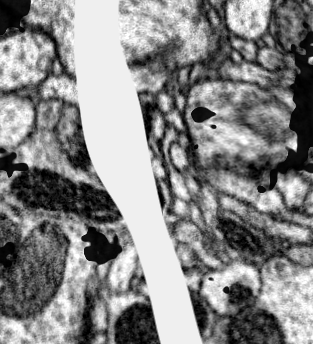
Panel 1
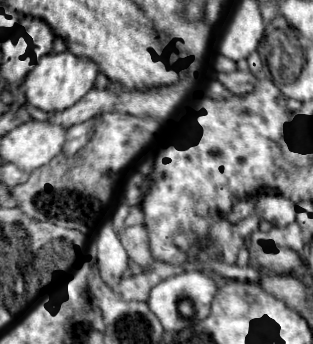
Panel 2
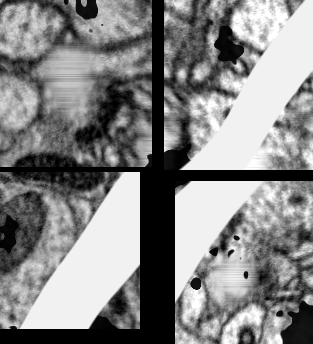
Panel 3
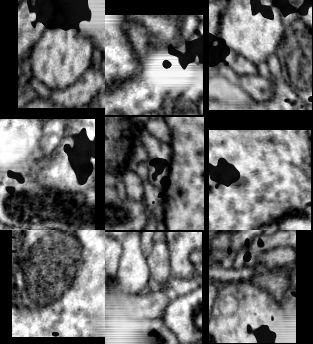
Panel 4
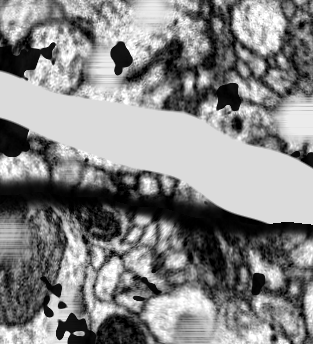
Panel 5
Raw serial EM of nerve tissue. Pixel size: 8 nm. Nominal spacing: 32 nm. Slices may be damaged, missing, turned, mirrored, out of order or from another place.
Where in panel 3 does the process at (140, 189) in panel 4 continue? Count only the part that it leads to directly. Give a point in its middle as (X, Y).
(111, 155)

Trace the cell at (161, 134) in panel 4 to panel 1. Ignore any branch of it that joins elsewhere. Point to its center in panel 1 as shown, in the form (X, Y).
(163, 101)

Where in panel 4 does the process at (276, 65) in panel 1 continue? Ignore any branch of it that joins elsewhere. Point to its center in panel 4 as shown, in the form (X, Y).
(259, 88)

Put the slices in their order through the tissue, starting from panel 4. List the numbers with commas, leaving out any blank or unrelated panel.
4, 2, 3, 5, 1

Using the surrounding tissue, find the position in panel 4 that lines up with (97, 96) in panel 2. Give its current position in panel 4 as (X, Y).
(94, 75)

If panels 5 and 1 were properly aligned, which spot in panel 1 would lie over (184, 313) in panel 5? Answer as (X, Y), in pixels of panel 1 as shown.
(232, 281)

